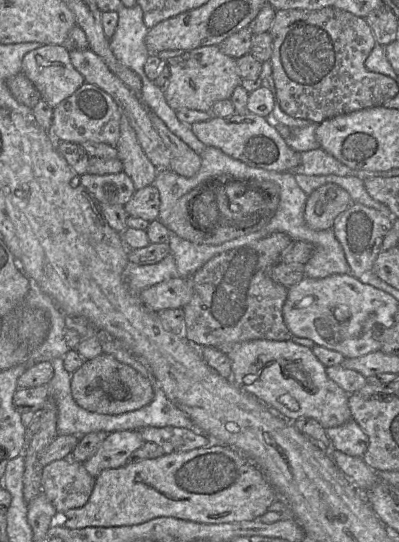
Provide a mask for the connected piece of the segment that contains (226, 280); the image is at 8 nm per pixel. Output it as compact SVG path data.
M282 232L272 233L247 245L222 252L211 258L199 270L186 279L191 281L192 296L183 307L186 323L186 339L197 347L212 346L225 354L236 344L267 339L290 341L293 334L283 319L283 306L287 299L288 288L270 277L271 268L280 262L282 254L293 240Z

